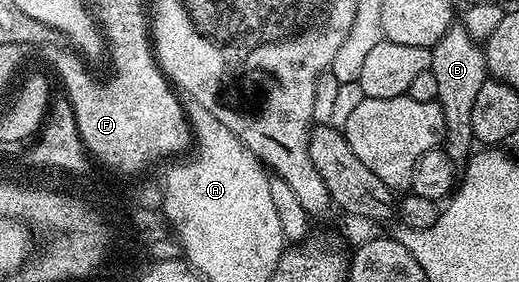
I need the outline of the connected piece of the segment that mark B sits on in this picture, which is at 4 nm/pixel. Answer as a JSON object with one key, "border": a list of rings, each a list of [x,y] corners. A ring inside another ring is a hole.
{"border":[[[460,24],[449,28],[433,49],[432,66],[430,71],[438,84],[437,102],[443,110],[445,139],[443,147],[454,165],[462,167],[472,155],[475,141],[471,130],[472,104],[475,103],[476,95],[488,79],[485,51],[478,41],[470,38],[464,27]]]}

